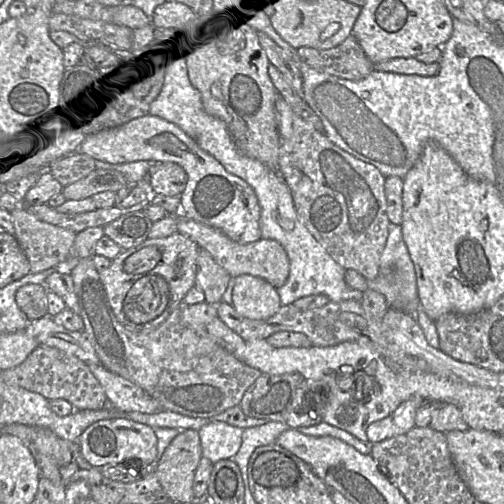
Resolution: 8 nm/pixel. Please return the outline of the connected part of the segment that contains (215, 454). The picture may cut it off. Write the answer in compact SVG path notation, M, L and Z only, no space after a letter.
M216 421L204 425L198 430L198 433L203 456L214 464L222 459L233 459L241 446L243 429Z

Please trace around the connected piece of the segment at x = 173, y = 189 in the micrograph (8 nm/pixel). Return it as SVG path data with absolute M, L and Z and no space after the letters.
M173 162L153 163L147 177L150 193L180 196L187 185L187 173Z

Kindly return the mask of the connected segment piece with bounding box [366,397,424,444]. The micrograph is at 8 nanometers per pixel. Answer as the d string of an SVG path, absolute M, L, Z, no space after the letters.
M421 397L411 398L396 408L387 417L371 423L367 428L368 442L371 444L404 434L415 427L415 415L422 405Z

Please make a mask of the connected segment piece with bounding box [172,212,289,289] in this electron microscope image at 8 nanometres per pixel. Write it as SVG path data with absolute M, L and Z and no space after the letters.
M181 212L172 215L176 217L177 231L194 241L199 249L206 250L231 277L244 274L256 276L266 280L276 289L286 282L289 275L289 259L283 246L276 240L261 238L252 243L240 244L219 229L202 224Z

